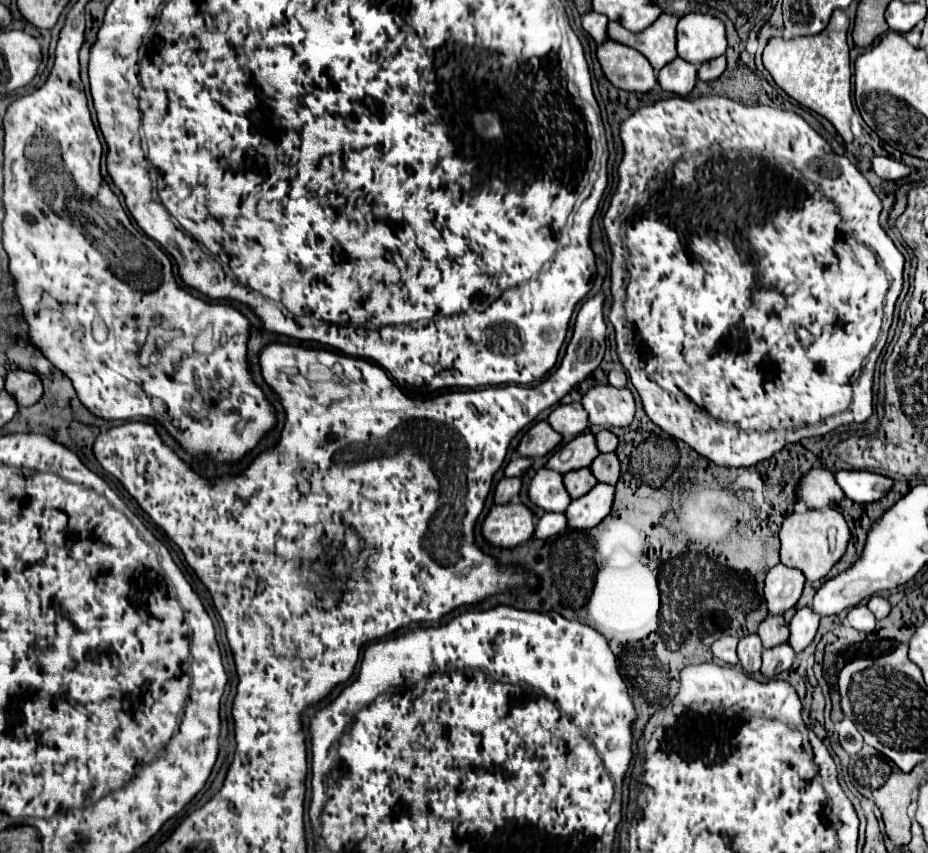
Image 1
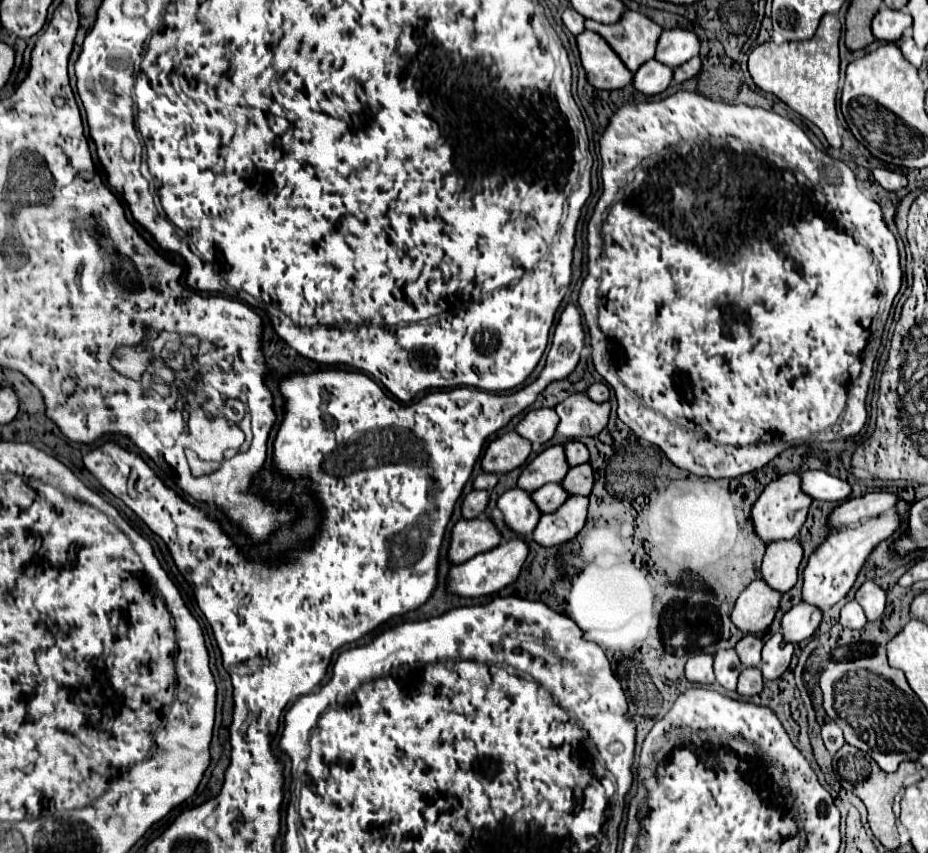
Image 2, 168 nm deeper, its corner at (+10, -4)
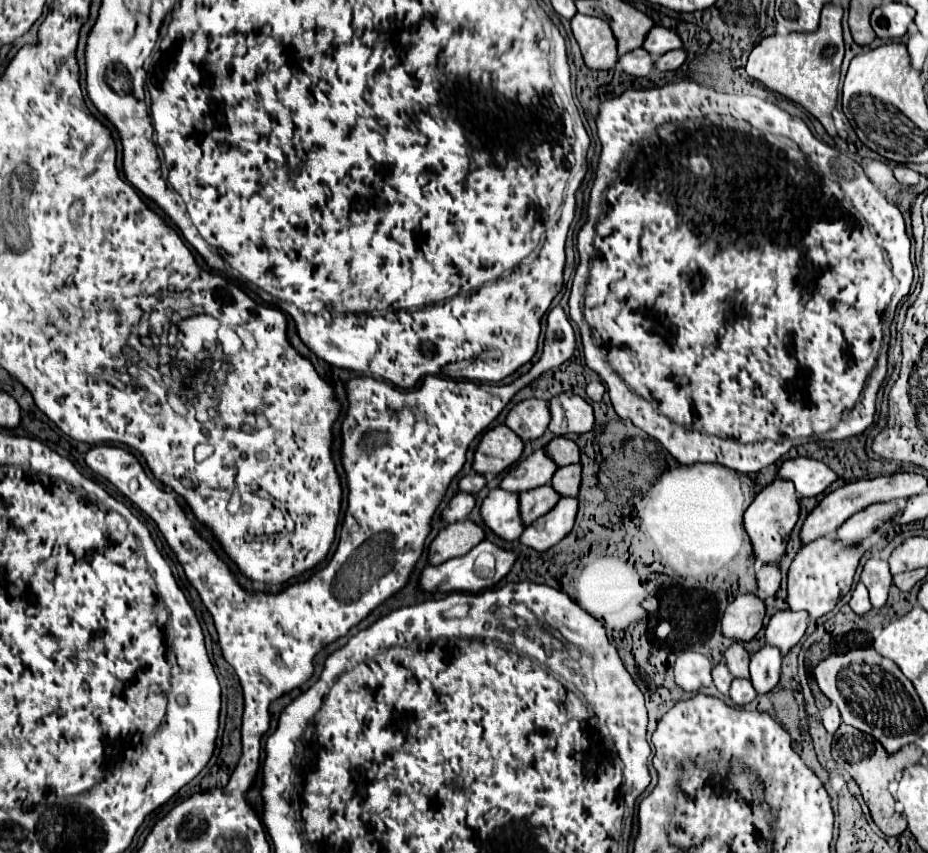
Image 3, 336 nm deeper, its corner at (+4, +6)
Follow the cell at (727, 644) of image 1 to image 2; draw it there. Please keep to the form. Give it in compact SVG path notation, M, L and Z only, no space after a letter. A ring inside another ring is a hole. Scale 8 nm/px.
M695 655L685 663L685 679L689 683L711 685L713 677L713 657L711 655Z

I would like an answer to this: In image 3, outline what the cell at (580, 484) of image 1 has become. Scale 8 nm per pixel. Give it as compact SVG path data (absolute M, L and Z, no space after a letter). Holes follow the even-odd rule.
M551 485L537 487L535 491L523 491L519 495L519 505L521 505L521 517L525 525L531 525L537 517L551 511L559 499L561 499L559 493L555 493Z

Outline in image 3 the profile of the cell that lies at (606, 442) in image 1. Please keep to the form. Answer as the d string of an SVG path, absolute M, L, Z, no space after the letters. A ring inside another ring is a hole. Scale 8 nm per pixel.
M553 437L549 443L547 443L547 455L559 465L571 465L571 463L579 463L581 459L581 451L577 447L575 441L567 439L567 437Z

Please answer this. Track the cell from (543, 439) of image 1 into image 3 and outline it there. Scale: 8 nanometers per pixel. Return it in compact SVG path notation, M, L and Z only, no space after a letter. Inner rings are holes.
M497 425L489 429L475 451L473 469L477 473L501 473L511 467L523 453L525 443L515 435L515 431L507 429L505 425Z

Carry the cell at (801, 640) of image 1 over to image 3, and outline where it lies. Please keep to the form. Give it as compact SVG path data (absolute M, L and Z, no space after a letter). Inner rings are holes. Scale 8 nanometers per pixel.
M763 645L751 657L749 671L751 671L751 681L753 681L753 687L757 689L757 693L767 693L779 683L781 661L783 661L783 655L779 655L779 651L775 651L775 647L767 647L767 645Z

